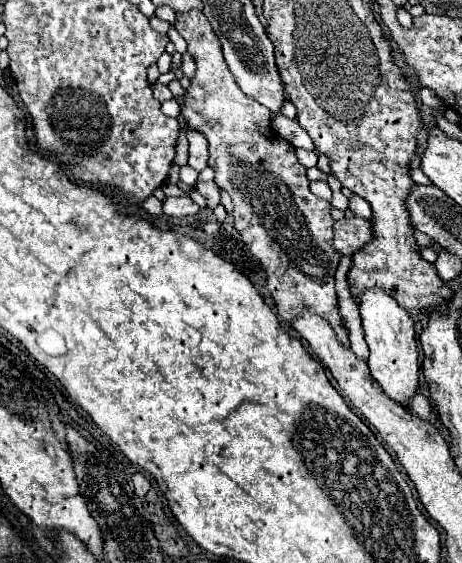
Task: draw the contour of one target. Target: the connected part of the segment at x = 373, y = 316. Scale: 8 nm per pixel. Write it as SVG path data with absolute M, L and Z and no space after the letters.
M365 288L359 296L359 310L365 328L365 340L369 344L371 356L367 360L371 376L383 386L389 398L407 408L407 398L417 392L419 376L419 354L415 344L415 330L411 314L399 306L399 302L381 288Z

